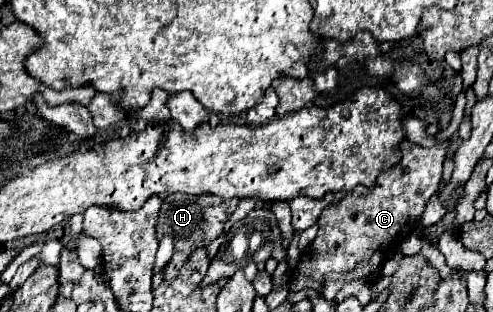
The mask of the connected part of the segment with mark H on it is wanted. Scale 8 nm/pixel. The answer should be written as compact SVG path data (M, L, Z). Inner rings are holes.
M172 193L168 197L162 199L162 209L156 221L156 237L162 239L166 235L170 235L174 239L174 253L172 259L166 263L166 267L162 269L162 281L172 281L174 277L178 277L180 267L184 265L186 257L196 249L196 247L206 247L208 243L212 243L214 239L220 237L220 233L224 231L224 225L228 221L228 217L234 213L234 209L238 207L238 199L222 199L218 195L184 195L184 193Z

